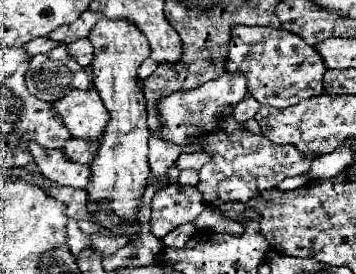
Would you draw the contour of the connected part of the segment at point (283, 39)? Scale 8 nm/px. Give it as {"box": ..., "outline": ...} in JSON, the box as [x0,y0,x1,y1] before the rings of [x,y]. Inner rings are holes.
{"box":[226,25,326,107],"outline":[[[234,25],[232,39],[228,47],[228,59],[226,59],[226,71],[228,73],[242,73],[246,77],[248,95],[254,97],[258,103],[272,105],[272,107],[290,107],[302,99],[310,99],[324,93],[322,77],[326,71],[326,65],[322,65],[322,57],[318,57],[318,51],[302,41],[302,37],[296,37],[294,33],[286,29],[274,29],[274,27],[246,27],[246,25]]]}

